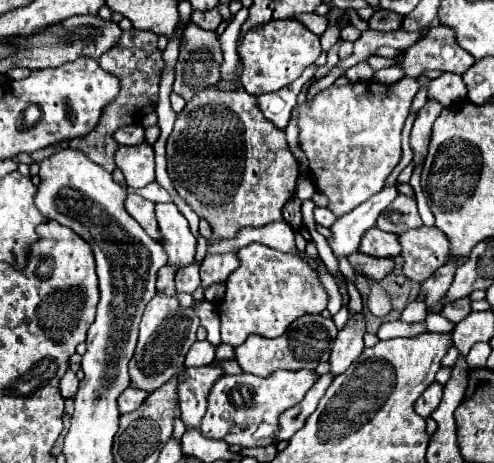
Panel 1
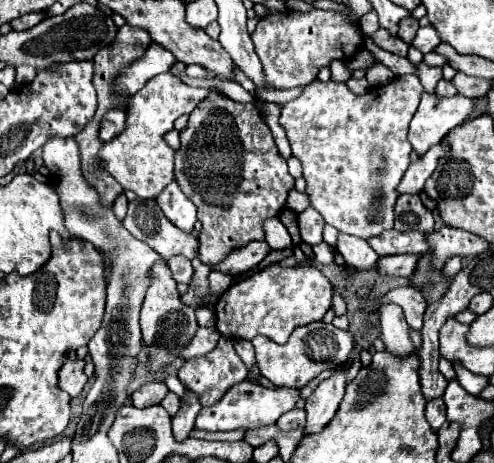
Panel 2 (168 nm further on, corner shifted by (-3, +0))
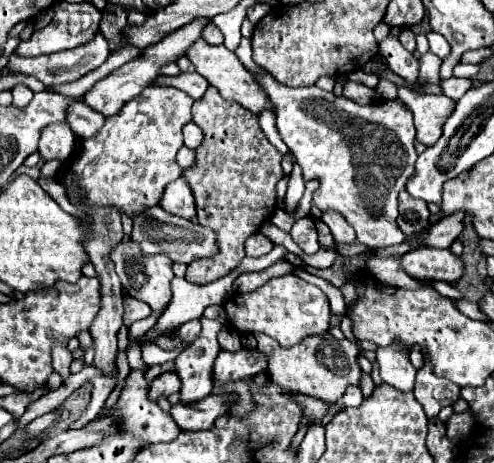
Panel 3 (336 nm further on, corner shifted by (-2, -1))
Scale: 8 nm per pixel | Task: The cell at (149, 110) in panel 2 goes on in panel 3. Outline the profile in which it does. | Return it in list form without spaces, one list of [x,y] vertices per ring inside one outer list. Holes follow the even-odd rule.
[[[148,86],[139,98],[127,102],[119,114],[107,118],[99,134],[83,142],[81,156],[71,162],[67,174],[61,178],[67,194],[69,190],[77,190],[85,204],[113,206],[129,218],[157,206],[167,184],[181,176],[175,156],[183,146],[181,122],[191,120],[193,102],[189,94],[177,88]]]

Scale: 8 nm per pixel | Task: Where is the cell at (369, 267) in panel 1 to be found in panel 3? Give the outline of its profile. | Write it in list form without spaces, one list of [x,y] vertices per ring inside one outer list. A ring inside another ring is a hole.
[[[419,248],[413,252],[407,252],[401,260],[401,266],[405,272],[417,280],[429,278],[429,280],[445,280],[445,282],[457,282],[465,274],[465,264],[461,256],[455,256],[449,248]]]

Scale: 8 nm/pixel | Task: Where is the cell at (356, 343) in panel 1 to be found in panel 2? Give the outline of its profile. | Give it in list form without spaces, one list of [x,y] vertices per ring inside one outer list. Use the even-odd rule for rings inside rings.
[[[346,363],[336,365],[332,369],[332,377],[320,381],[320,385],[314,389],[314,393],[306,399],[306,413],[308,413],[308,423],[306,423],[306,433],[316,433],[328,425],[328,421],[334,417],[338,403],[344,397],[344,387],[346,387]]]

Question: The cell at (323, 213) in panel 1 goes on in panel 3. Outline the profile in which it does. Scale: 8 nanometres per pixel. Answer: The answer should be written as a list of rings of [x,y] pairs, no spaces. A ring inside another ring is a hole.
[[[299,218],[291,228],[291,238],[305,254],[315,254],[319,250],[317,228],[311,218]]]

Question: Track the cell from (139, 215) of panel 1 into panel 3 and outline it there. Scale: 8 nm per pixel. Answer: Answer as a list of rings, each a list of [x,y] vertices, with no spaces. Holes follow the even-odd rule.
[[[153,206],[133,218],[131,238],[135,242],[139,242],[139,246],[145,254],[163,252],[173,262],[183,262],[183,264],[191,264],[193,260],[199,260],[199,258],[213,258],[219,252],[217,234],[211,228],[205,228],[205,226],[195,224],[185,218],[177,218],[175,214],[167,214],[161,206]]]

